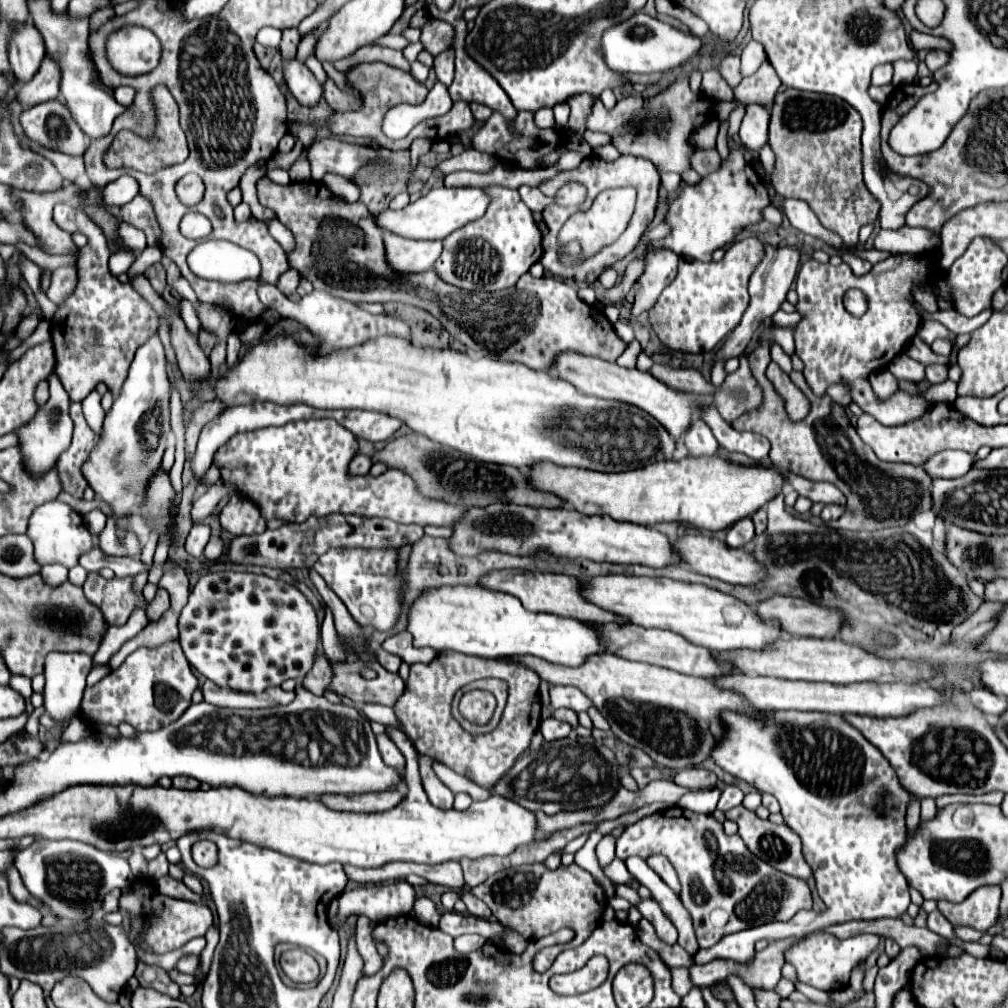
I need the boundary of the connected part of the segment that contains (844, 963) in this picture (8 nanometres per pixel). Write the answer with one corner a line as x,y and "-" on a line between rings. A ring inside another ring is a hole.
816,932
810,934
808,938
804,938
802,942
798,942
794,948
790,948
786,952
786,962
790,962
796,968
796,978
804,984
810,984
818,990
842,990
848,986
848,978
852,968
866,960
866,956
870,956
880,944
880,936
876,934
860,934
860,936
852,936
846,940
838,940
836,936
824,934
824,932

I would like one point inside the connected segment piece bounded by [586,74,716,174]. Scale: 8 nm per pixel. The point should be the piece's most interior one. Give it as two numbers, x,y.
659,129

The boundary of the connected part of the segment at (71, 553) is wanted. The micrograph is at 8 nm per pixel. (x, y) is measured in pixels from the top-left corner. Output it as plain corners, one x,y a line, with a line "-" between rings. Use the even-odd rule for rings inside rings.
50,500
34,508
30,522
28,522
28,538
34,544
34,554
38,564
64,564
66,568
72,568
78,564
78,558
82,552
90,550
94,546
94,538
90,532
84,532
84,520
78,512
74,512
66,502

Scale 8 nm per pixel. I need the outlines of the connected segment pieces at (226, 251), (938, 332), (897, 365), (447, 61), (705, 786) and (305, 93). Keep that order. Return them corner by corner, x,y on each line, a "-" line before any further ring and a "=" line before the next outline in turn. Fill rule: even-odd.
204,240
188,254
190,270
214,282
242,282
258,278
260,262
256,254
244,250
228,240
=
925,320
921,323
917,335
928,345
931,345
936,338
948,338
955,343
956,335
949,331
938,321
=
900,354
892,360
892,364
888,364
888,370
896,376
896,378
908,378
908,380
914,380
914,382
920,382
924,380
924,364
912,360
910,356
906,354
=
444,50
434,58
434,70
440,82
444,82
446,86
450,86
452,78
454,78
454,50
=
688,768
688,770
680,770
674,776
674,782
688,788
690,792
702,792
702,790
712,790
718,780
714,772
708,772
704,768
=
282,58
282,74
290,92
302,106
318,104
318,100
322,98
322,84
302,62
298,62
296,58

